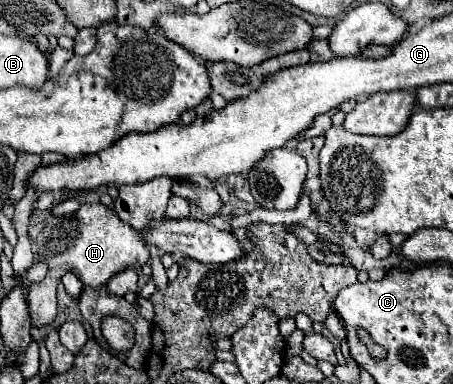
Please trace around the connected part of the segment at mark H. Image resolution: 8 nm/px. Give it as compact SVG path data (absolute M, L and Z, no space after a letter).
M84 202L76 212L56 216L44 226L42 234L38 236L38 258L48 264L48 274L44 276L42 282L32 284L28 300L34 324L44 326L50 324L56 316L54 286L60 284L66 272L76 274L76 278L86 288L100 288L114 274L126 268L140 270L148 262L150 250L142 242L142 238L138 238L138 232L130 224L122 222L112 208L100 202Z

